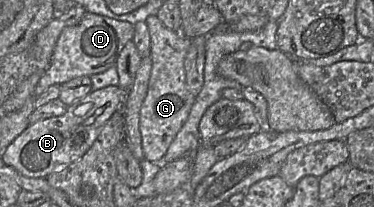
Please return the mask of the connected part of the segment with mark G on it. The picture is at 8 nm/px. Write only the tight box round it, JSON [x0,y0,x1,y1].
[139,16,196,163]

